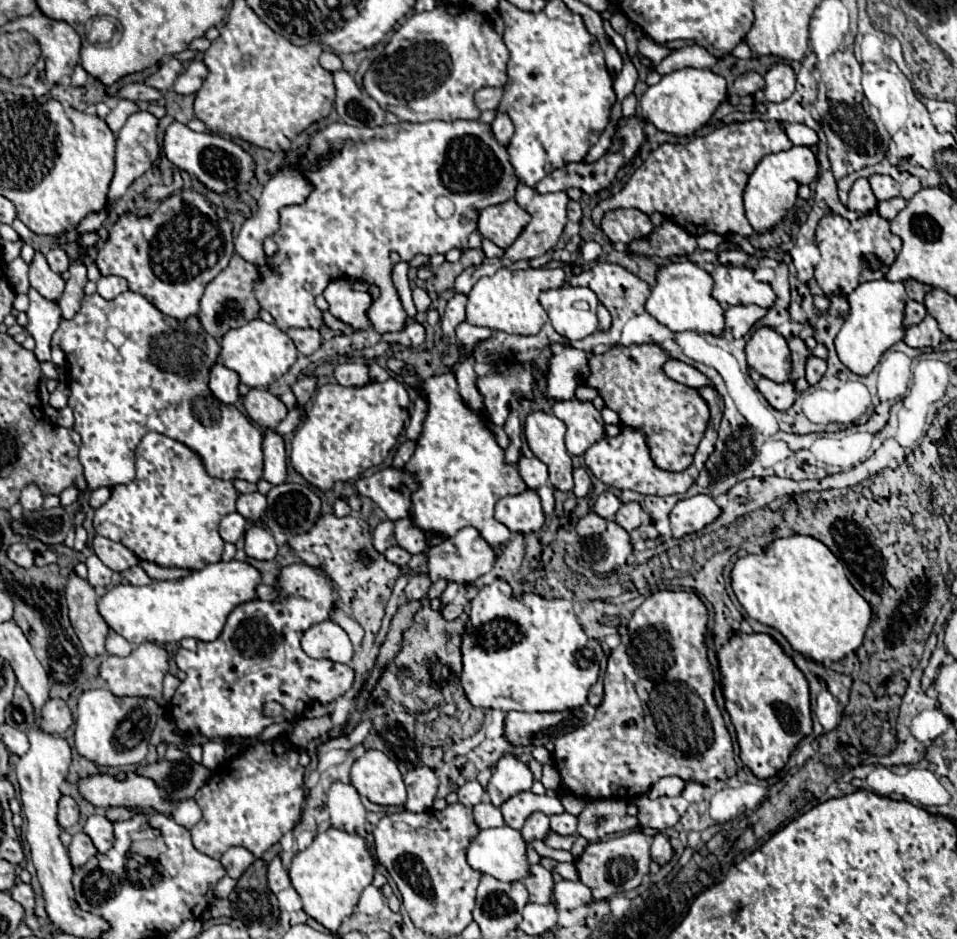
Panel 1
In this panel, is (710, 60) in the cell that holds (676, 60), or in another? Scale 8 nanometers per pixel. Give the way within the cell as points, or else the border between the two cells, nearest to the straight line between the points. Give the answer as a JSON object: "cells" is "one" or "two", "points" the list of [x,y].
{"cells":"one","points":[[693,59]]}

